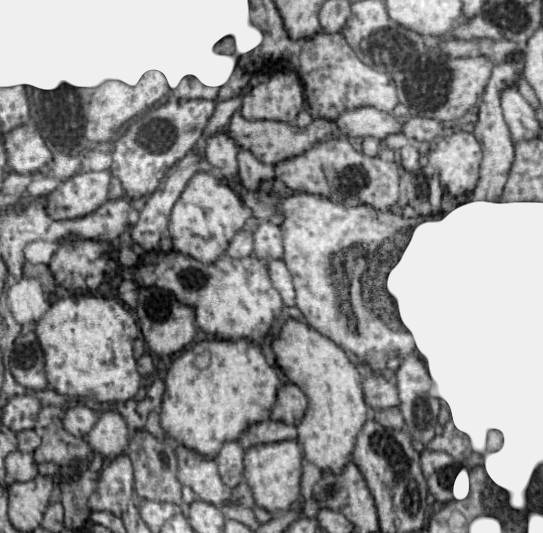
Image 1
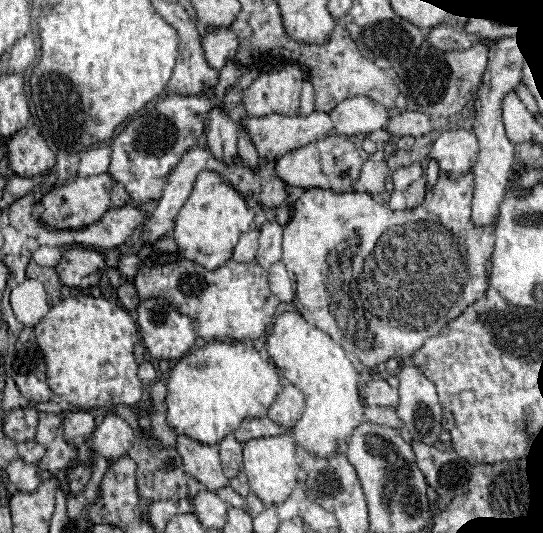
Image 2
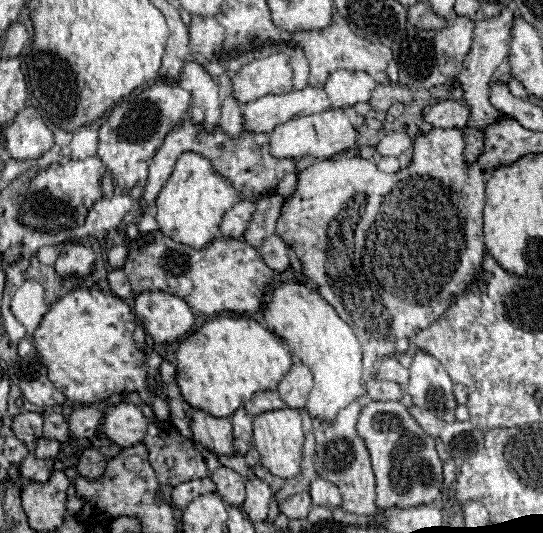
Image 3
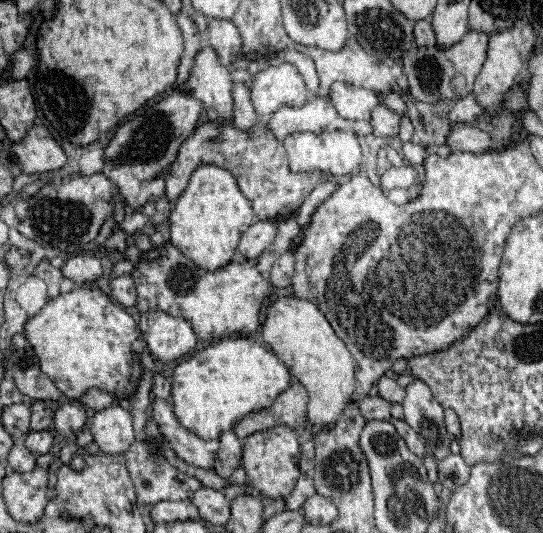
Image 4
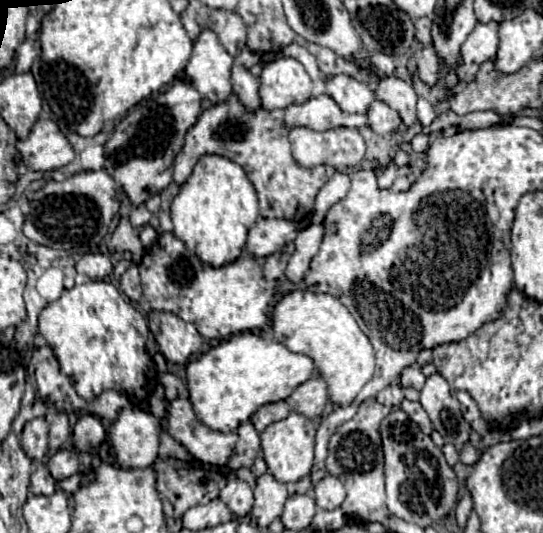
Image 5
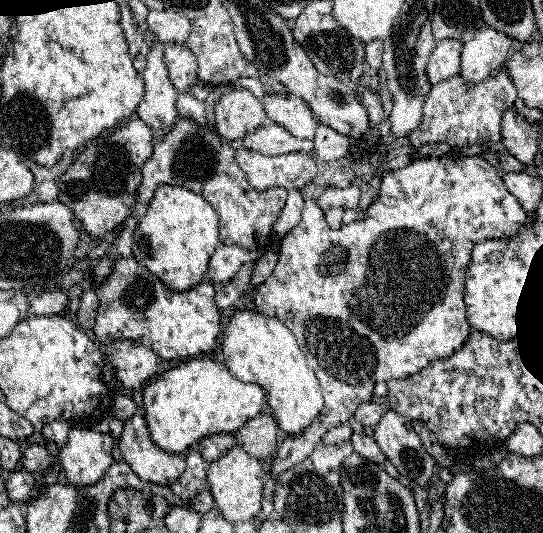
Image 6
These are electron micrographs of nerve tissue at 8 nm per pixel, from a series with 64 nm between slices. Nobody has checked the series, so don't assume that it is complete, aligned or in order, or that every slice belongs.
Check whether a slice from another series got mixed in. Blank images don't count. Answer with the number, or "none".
none

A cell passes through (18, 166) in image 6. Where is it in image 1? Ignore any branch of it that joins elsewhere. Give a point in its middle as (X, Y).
(27, 154)

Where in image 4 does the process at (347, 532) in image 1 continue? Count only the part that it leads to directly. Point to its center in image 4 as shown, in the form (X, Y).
(319, 511)

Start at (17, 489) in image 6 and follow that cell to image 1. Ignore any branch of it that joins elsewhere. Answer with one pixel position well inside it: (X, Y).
(30, 441)

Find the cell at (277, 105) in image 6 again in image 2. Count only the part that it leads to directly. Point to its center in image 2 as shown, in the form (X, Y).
(356, 116)

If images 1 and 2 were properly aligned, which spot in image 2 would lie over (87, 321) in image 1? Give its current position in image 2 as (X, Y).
(88, 325)

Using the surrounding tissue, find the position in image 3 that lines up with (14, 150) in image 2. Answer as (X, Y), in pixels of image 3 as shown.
(9, 135)

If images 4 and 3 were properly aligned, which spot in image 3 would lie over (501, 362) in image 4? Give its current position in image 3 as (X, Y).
(507, 329)

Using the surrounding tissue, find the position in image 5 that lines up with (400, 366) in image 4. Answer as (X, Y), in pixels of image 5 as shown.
(420, 355)

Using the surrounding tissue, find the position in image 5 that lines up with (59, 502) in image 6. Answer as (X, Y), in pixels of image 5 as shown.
(107, 482)

